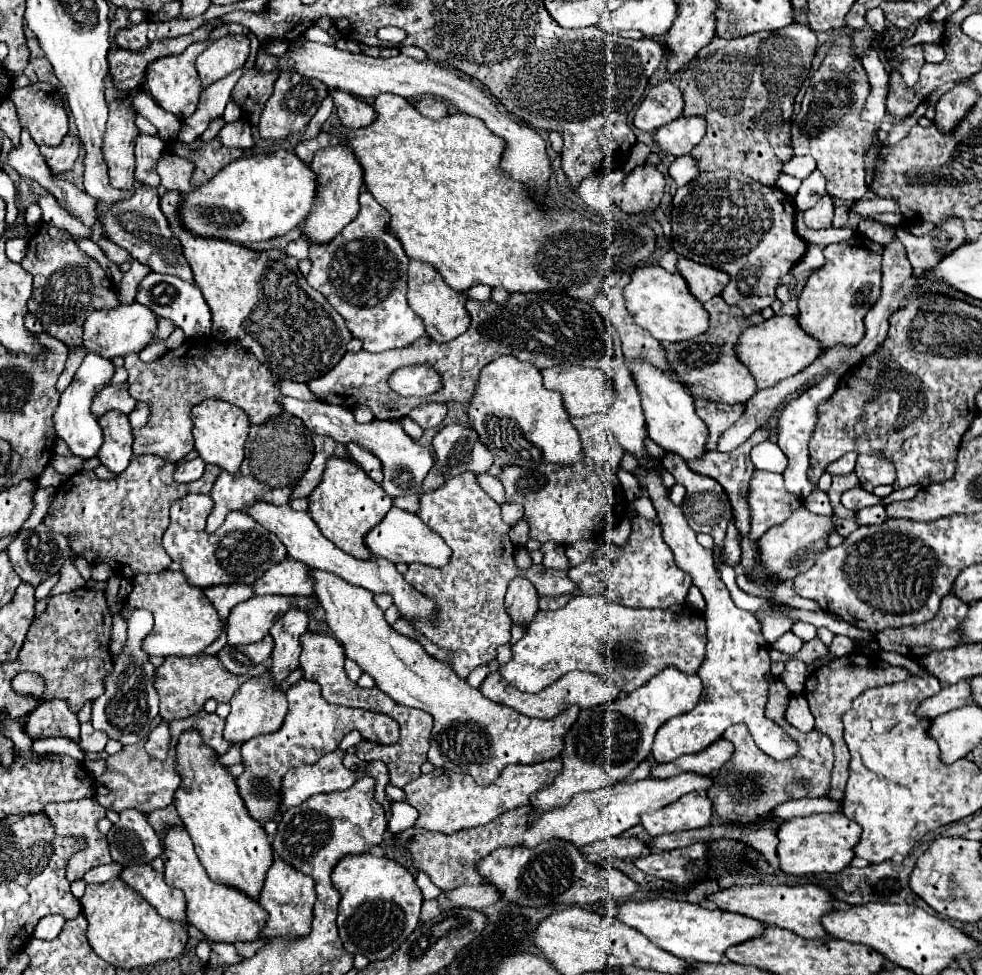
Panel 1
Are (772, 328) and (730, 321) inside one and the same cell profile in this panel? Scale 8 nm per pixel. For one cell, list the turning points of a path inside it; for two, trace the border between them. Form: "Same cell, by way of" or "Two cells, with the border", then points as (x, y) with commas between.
Two cells, with the border (758, 390), (755, 378), (749, 373), (749, 369), (737, 359), (736, 342), (746, 326), (761, 324), (764, 320)

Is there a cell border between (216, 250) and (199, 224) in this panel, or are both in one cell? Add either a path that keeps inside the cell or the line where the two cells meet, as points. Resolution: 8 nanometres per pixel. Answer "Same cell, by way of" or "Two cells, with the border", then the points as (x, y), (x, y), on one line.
Two cells, with the border (182, 194), (181, 205), (179, 205), (177, 213), (184, 228), (190, 230), (197, 237), (220, 239), (242, 246), (245, 245)

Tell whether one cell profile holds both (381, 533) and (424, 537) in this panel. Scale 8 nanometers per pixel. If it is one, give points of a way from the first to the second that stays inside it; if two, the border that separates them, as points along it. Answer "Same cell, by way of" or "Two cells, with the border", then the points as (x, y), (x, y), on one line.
Same cell, by way of (403, 527)

